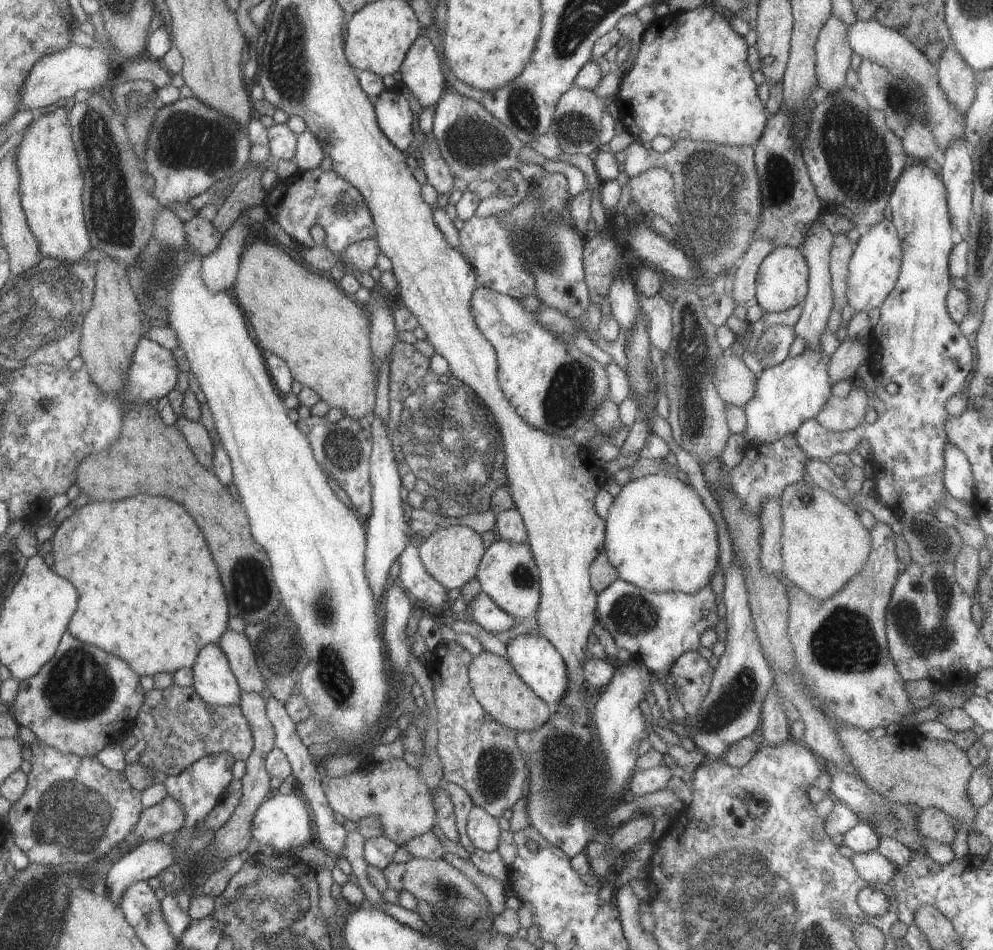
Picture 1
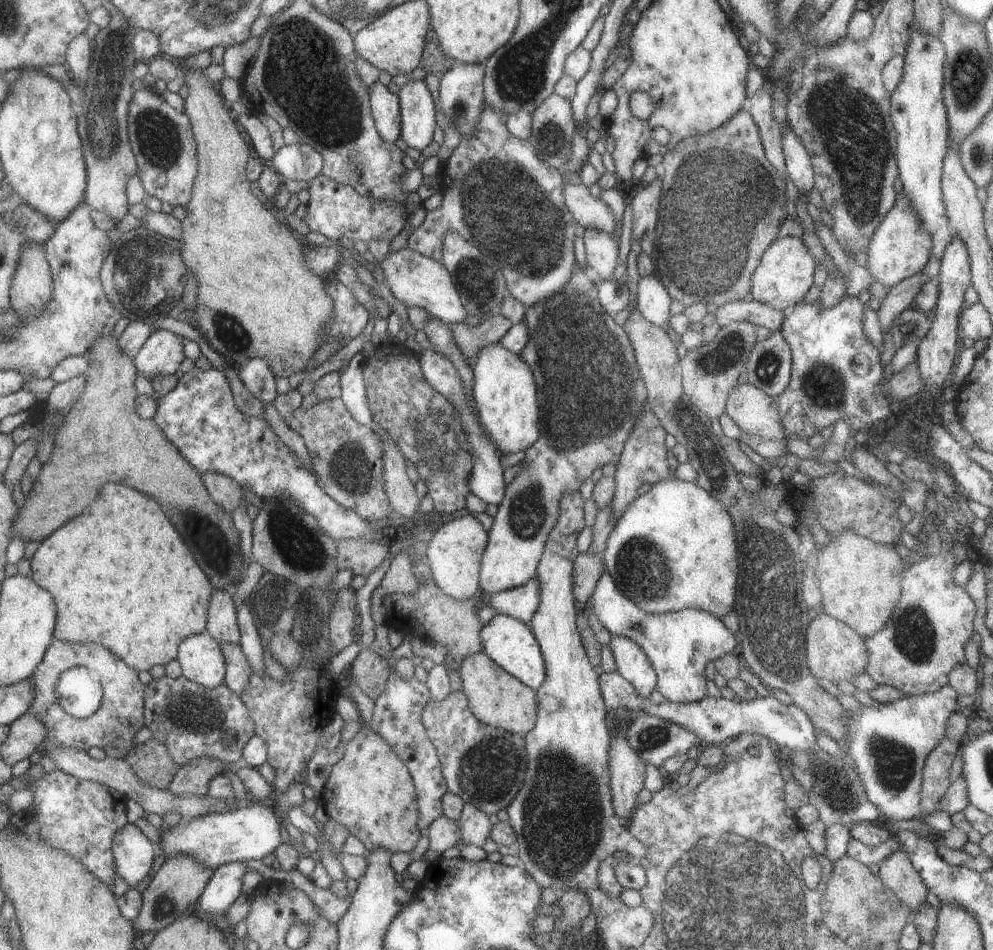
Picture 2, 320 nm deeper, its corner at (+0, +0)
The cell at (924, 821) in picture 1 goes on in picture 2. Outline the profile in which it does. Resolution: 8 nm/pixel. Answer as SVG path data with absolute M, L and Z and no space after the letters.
M943 736L927 753L922 770L920 807L928 813L938 814L937 801L943 796L949 783L949 768L958 750L955 741Z

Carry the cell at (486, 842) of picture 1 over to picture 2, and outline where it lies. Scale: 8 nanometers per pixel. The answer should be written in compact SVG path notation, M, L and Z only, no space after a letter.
M464 803L458 820L460 826L460 841L451 848L445 849L441 856L444 859L457 858L460 856L460 848L464 844L483 846L485 838L490 836L490 824L488 814L473 804Z

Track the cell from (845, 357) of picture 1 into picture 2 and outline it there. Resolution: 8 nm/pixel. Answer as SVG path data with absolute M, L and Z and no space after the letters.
M919 271L894 284L883 300L880 300L880 307L876 314L883 336L887 335L886 332L888 331L886 331L886 329L891 328L892 320L897 317L903 309L912 306L915 295L929 279L930 278L927 278L925 274Z

